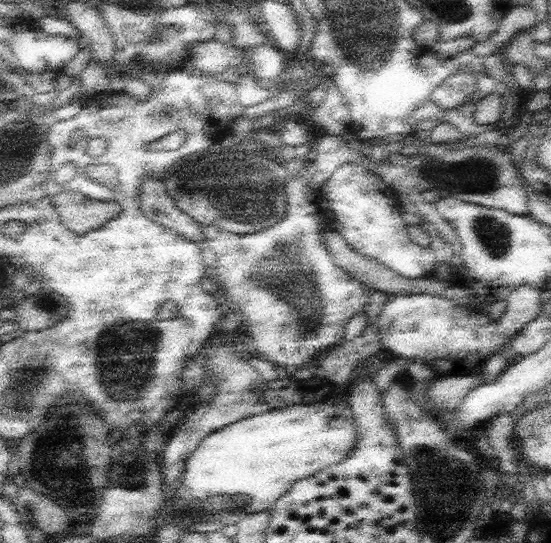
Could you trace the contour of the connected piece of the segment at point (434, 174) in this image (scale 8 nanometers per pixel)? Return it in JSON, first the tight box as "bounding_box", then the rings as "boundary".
{"bounding_box":[381,143,529,215],"boundary":[[[430,143],[416,146],[418,151],[409,157],[407,169],[381,169],[383,182],[397,194],[406,193],[416,208],[422,193],[434,189],[441,198],[454,196],[460,201],[475,203],[488,208],[508,211],[512,215],[529,213],[528,189],[524,187],[512,155],[504,147],[464,147],[454,150],[446,143]]]}

